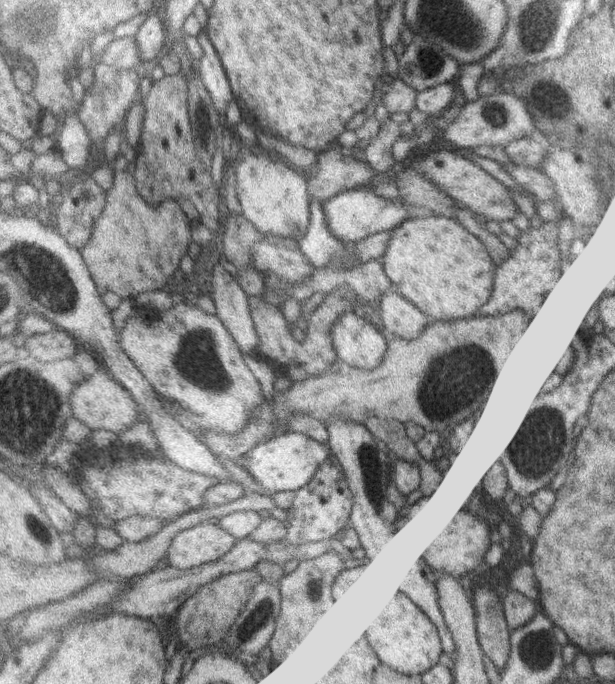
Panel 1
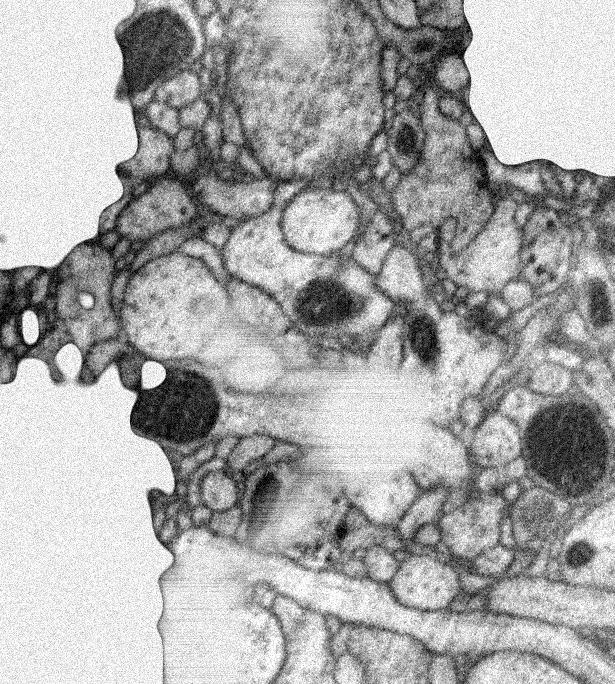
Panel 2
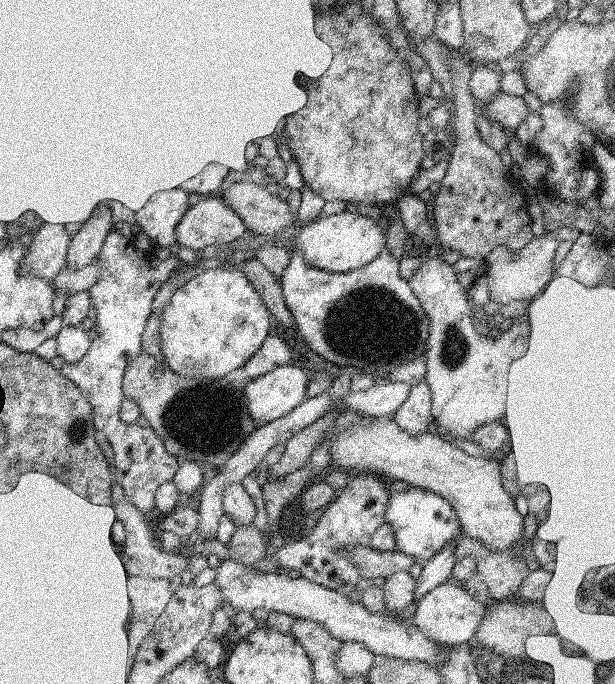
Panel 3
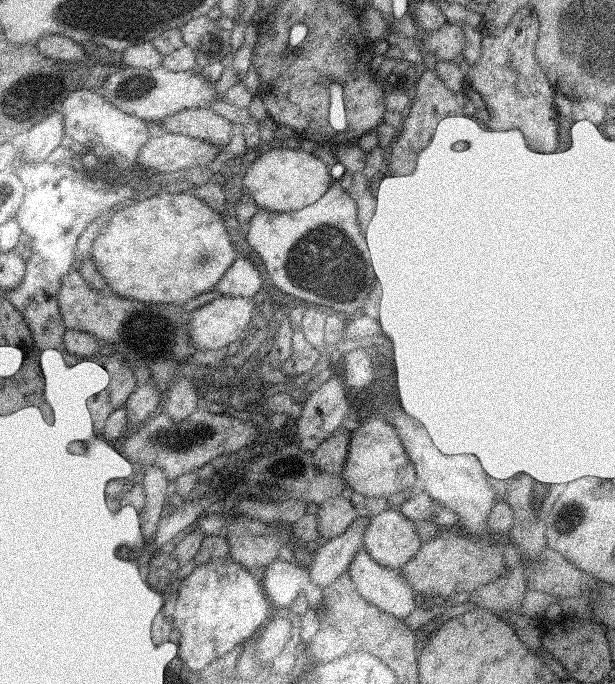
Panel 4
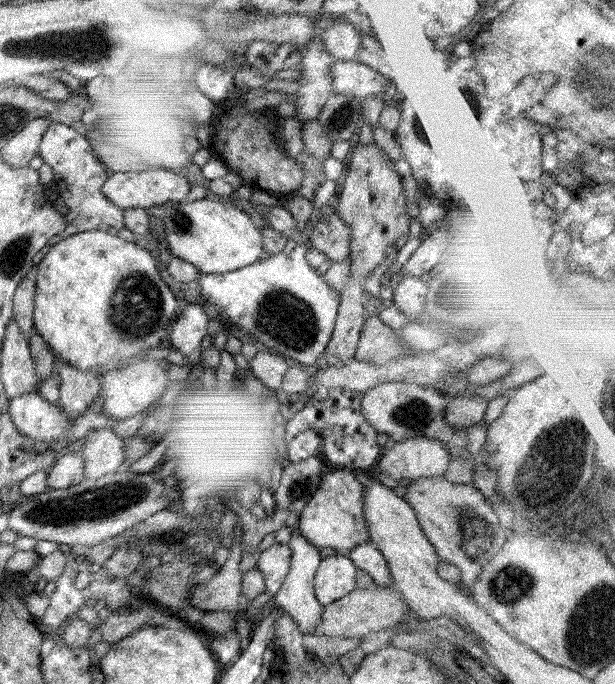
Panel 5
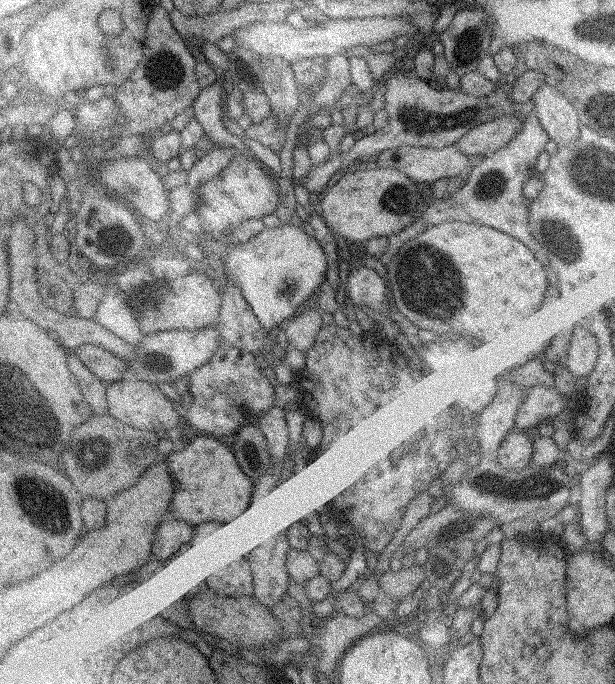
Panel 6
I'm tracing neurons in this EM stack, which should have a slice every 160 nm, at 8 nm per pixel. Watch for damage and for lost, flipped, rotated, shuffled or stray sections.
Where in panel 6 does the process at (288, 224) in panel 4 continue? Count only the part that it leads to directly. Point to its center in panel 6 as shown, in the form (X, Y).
(278, 272)

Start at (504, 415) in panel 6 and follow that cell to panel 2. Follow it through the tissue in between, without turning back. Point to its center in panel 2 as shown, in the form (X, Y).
(219, 491)

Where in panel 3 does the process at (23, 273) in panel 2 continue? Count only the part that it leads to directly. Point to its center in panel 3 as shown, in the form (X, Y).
(84, 245)

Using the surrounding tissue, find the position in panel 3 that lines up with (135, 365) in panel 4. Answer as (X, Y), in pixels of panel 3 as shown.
(178, 442)

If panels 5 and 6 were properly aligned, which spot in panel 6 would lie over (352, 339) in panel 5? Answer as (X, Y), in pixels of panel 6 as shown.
(222, 293)

